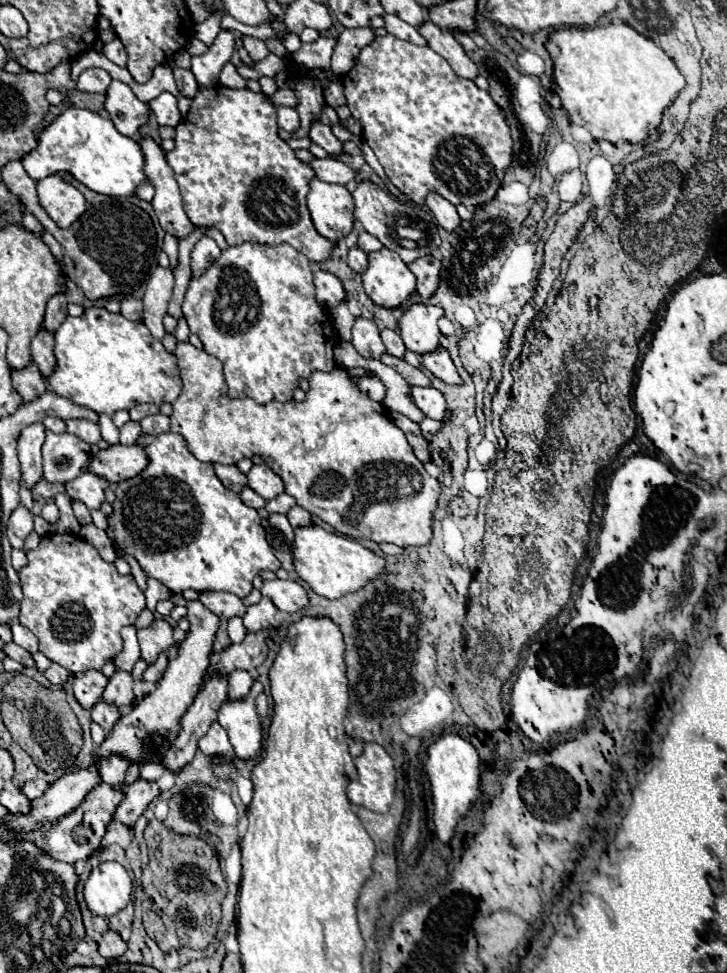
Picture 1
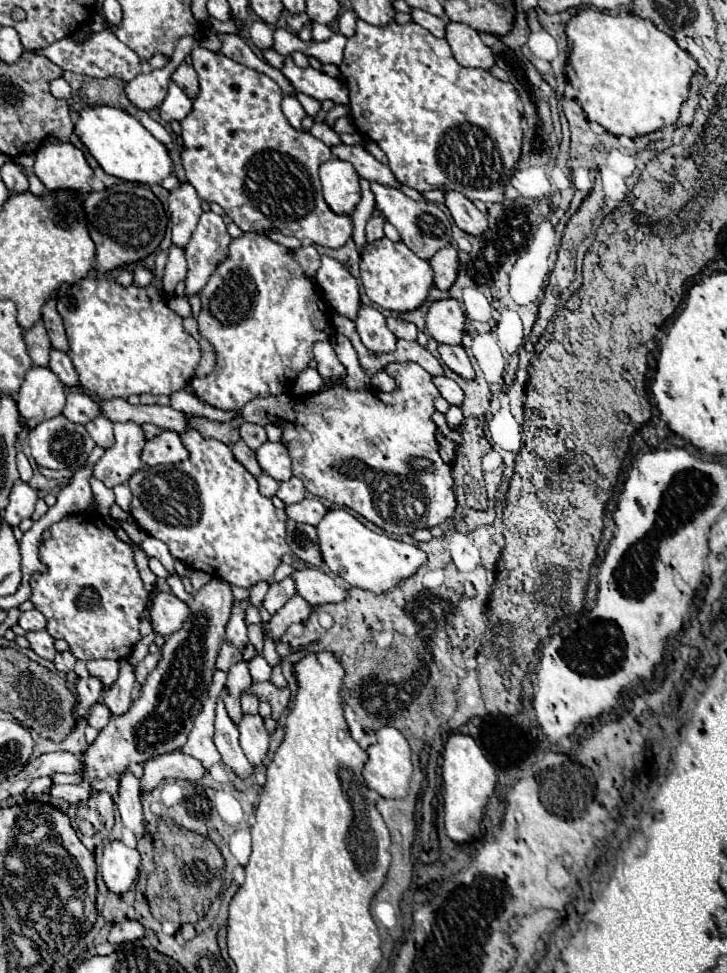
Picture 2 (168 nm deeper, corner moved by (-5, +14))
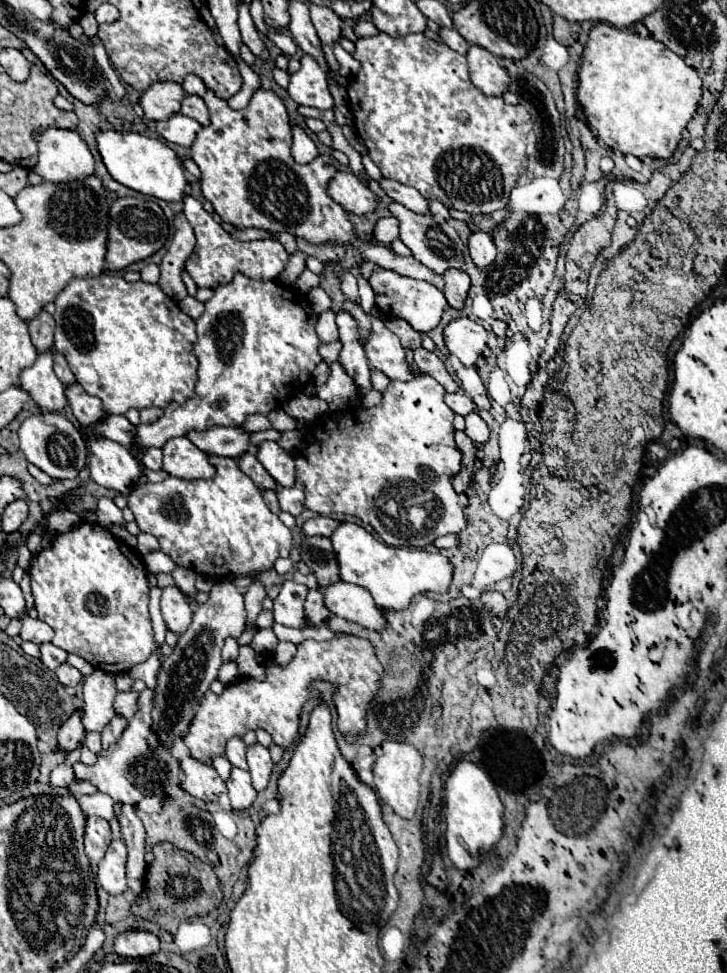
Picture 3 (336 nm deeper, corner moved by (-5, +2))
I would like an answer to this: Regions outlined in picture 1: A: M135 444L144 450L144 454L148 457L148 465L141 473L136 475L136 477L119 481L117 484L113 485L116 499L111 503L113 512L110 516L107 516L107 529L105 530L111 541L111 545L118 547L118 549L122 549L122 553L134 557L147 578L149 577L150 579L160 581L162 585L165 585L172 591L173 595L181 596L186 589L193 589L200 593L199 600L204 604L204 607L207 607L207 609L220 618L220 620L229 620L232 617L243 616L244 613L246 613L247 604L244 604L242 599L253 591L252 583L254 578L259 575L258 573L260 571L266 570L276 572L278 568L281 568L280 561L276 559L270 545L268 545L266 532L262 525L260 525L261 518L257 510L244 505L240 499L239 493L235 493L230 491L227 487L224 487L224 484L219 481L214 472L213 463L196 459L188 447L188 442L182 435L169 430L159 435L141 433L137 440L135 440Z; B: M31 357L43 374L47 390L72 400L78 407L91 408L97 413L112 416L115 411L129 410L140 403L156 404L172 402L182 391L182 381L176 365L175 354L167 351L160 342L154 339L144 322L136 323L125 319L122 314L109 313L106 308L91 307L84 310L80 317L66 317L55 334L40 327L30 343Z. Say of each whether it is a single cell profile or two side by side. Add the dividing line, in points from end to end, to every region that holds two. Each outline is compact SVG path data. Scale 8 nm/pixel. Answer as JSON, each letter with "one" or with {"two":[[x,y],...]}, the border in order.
{"A":{"two":[[200,593],[205,590],[224,590],[236,594],[241,599]]},"B":{"two":[[55,334],[52,347],[55,360],[54,366],[47,375],[43,376]]}}

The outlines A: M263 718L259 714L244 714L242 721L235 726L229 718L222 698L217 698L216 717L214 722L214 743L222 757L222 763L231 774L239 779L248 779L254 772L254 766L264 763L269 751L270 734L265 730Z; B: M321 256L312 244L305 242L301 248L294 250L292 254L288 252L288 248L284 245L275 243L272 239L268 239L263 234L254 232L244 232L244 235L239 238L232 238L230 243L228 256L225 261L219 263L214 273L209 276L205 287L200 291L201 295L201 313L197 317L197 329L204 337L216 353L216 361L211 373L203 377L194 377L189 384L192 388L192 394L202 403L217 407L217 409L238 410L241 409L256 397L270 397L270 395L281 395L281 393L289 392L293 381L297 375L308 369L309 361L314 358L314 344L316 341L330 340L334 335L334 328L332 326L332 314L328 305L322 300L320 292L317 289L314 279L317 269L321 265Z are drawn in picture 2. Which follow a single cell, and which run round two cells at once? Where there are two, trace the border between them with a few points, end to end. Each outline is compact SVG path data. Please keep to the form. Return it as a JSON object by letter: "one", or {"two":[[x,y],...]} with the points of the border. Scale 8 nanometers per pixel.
{"A":{"two":[[238,726],[240,748],[246,758],[254,765]]},"B":"one"}

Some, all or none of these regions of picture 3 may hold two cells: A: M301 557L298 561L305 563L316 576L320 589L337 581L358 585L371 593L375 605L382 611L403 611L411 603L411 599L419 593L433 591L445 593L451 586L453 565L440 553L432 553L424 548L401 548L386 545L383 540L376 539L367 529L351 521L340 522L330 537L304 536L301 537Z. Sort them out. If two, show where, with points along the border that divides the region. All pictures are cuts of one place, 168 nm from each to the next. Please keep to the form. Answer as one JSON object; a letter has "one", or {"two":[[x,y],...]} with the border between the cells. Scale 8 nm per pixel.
{"A":{"two":[[328,537],[336,556],[340,580]]}}

